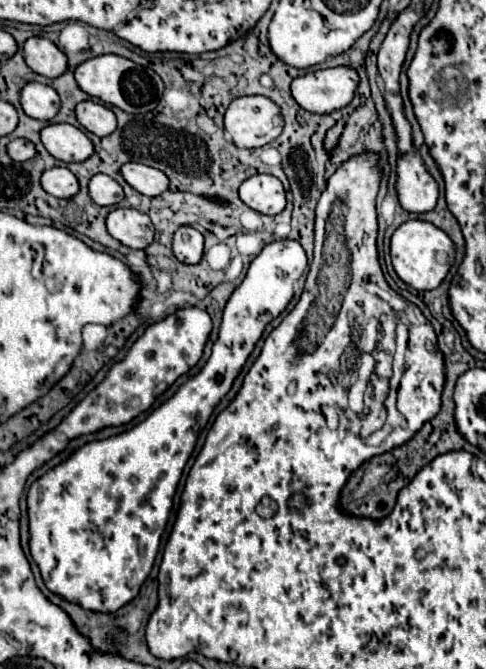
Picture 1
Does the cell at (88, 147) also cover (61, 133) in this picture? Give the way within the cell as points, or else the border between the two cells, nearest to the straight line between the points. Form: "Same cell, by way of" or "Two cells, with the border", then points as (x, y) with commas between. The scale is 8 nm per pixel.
Same cell, by way of (72, 148)

